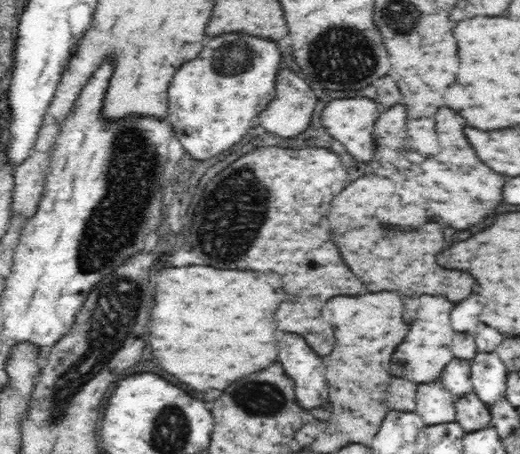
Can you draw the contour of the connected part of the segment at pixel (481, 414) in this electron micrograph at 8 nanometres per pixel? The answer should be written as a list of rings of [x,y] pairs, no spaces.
[[[473,391],[456,398],[455,421],[466,432],[474,432],[492,426],[490,409],[485,402]]]

